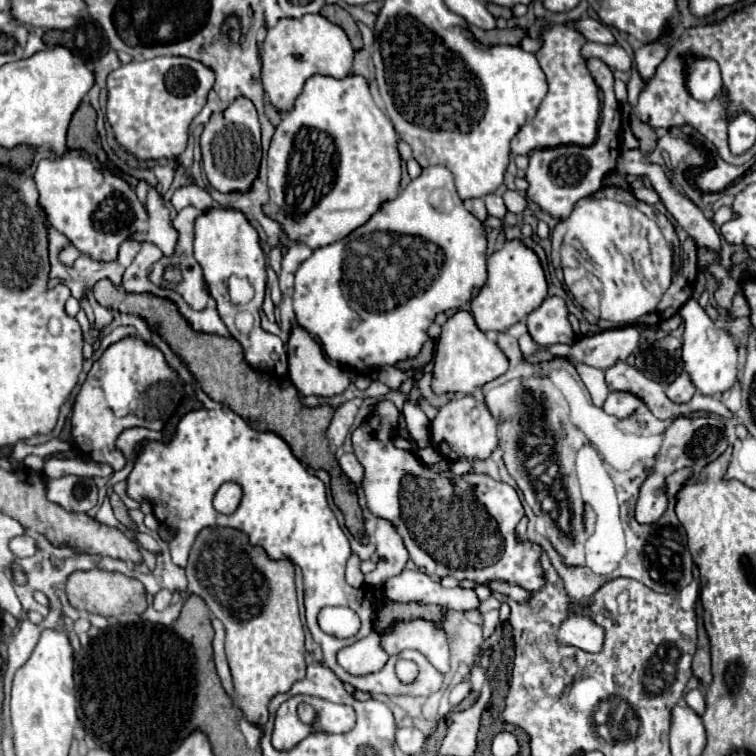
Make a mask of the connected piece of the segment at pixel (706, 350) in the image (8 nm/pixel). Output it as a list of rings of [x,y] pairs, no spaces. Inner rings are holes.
[[[688,299],[682,305],[680,317],[686,323],[684,343],[682,343],[682,363],[692,385],[702,395],[728,391],[738,377],[738,347],[734,345],[732,337],[714,325],[714,321],[704,313],[704,309],[696,303],[696,299]]]

